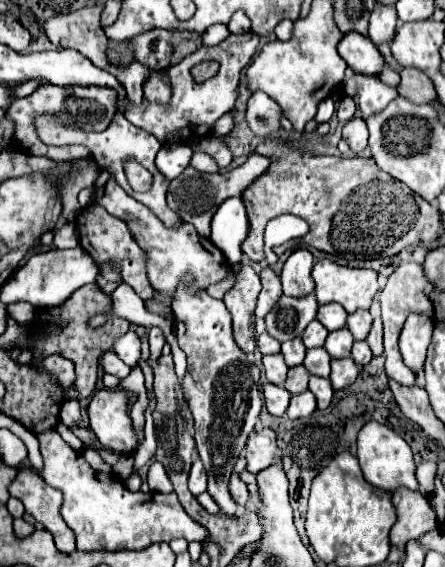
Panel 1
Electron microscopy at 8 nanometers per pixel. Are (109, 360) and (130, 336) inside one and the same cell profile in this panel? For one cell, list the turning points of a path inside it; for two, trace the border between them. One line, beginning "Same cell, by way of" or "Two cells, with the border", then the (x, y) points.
Two cells, with the border (113, 350), (131, 369)

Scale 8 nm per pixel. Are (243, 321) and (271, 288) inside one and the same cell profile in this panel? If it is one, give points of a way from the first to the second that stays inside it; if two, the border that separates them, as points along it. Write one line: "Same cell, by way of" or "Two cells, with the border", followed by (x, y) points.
Two cells, with the border (255, 317), (257, 299), (262, 289), (259, 274)

